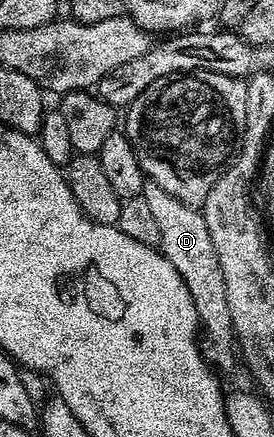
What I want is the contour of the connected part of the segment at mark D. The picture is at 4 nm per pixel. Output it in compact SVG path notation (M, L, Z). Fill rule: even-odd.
M150 180L144 183L142 197L148 203L153 218L156 219L160 252L172 263L177 274L180 274L197 308L203 359L218 373L229 374L235 368L235 360L237 364L234 328L225 297L224 276L220 272L220 263L217 262L213 240L209 235L209 228L202 211L173 198L162 190L161 186Z

